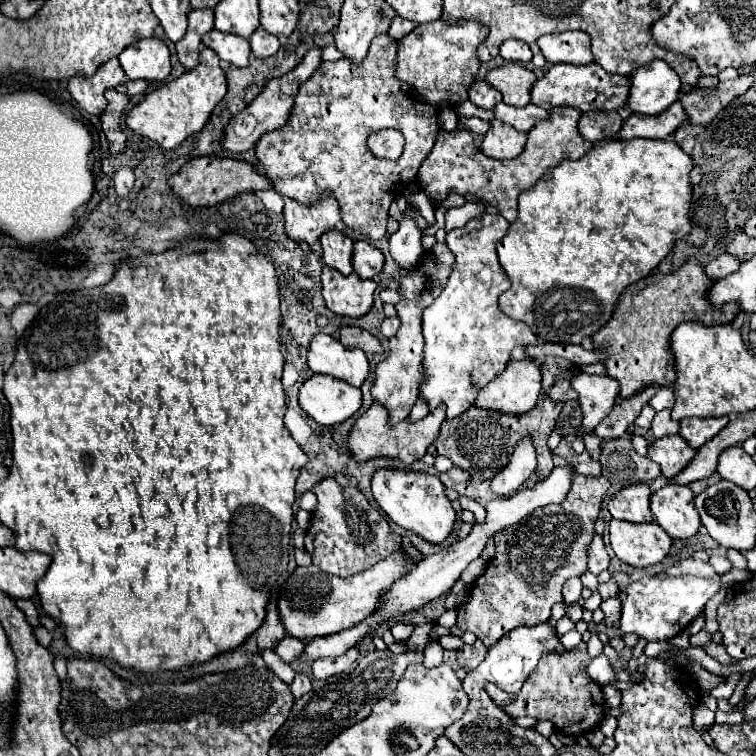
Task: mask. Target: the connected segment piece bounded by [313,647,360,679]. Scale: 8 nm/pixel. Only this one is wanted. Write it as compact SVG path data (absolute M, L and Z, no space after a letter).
M351 647L345 655L341 657L335 657L335 659L317 659L313 663L313 675L317 679L327 679L331 675L338 675L344 672L348 672L352 665L359 658L359 650L357 647Z

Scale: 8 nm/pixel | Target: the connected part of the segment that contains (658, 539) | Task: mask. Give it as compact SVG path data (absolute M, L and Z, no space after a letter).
M611 519L611 549L615 555L633 567L649 567L659 563L669 547L671 537L657 523L629 523Z

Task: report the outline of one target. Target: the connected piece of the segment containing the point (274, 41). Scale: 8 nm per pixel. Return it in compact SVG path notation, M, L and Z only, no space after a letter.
M259 27L251 37L249 37L251 49L255 57L271 57L279 49L279 39L271 33L267 33L263 27Z

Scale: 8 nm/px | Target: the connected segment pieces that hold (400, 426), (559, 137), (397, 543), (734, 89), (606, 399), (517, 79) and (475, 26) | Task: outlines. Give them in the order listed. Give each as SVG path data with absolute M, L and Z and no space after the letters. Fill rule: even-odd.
M373 403L373 407L369 407L355 421L355 425L349 433L349 451L357 461L367 461L373 457L391 457L391 459L403 461L405 465L411 465L413 461L421 459L427 453L427 447L437 439L443 419L445 419L445 411L443 411L443 407L437 407L425 419L419 419L415 423L411 423L409 419L403 419L401 423L391 425L387 407L383 407L381 403Z
M559 107L555 111L549 111L549 119L535 123L535 127L529 131L529 141L523 153L511 161L495 161L483 155L481 149L475 147L471 133L465 129L455 129L449 133L441 131L431 153L419 167L417 181L431 203L435 203L435 207L439 207L447 199L449 189L461 195L473 193L475 197L497 207L499 215L513 223L517 219L517 197L521 191L533 187L533 183L537 183L551 167L555 167L563 159L579 159L587 151L591 151L593 143L585 141L577 131L579 119L581 111L575 111L575 107Z
M327 477L317 483L313 491L317 495L317 509L313 511L311 525L305 535L305 549L311 555L313 565L325 573L353 577L401 549L401 535L393 533L387 519L369 505L367 497L357 487L343 489L333 477Z
M743 71L733 81L721 81L717 87L695 87L691 93L683 93L679 101L683 103L689 121L695 125L707 125L711 119L729 105L735 97L743 95L755 83L755 71Z
M579 373L575 375L575 379L571 379L571 387L577 391L577 401L583 411L583 427L577 433L571 447L575 449L575 453L583 453L583 435L593 431L613 409L613 401L619 395L619 383L607 375Z
M517 63L491 69L485 81L503 93L503 101L513 107L525 107L531 101L531 85L537 81L535 73Z
M443 19L417 25L407 37L399 41L399 65L397 65L397 79L403 79L403 83L409 83L417 89L419 95L423 95L429 103L435 107L457 107L455 113L459 119L463 117L479 117L479 119L493 119L493 111L485 111L475 107L467 99L467 91L473 83L473 73L479 71L479 57L477 47L483 43L487 35L487 25L479 21L459 21L459 23L447 23ZM443 29L457 29L457 41L447 39Z

